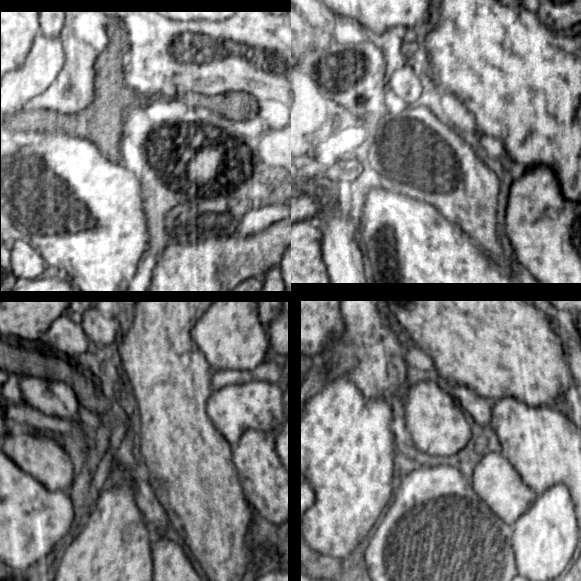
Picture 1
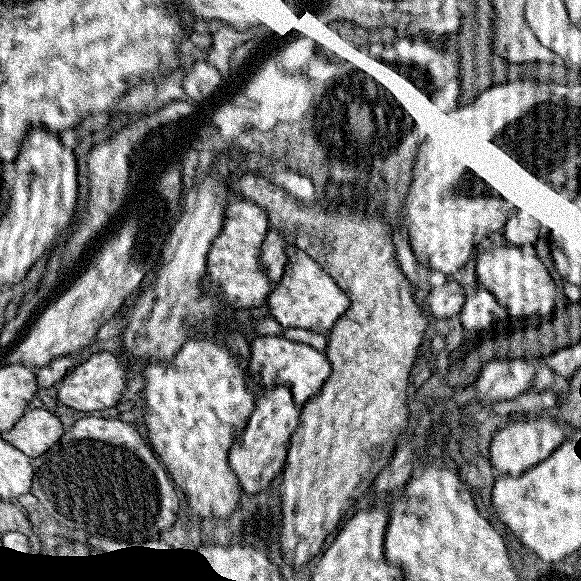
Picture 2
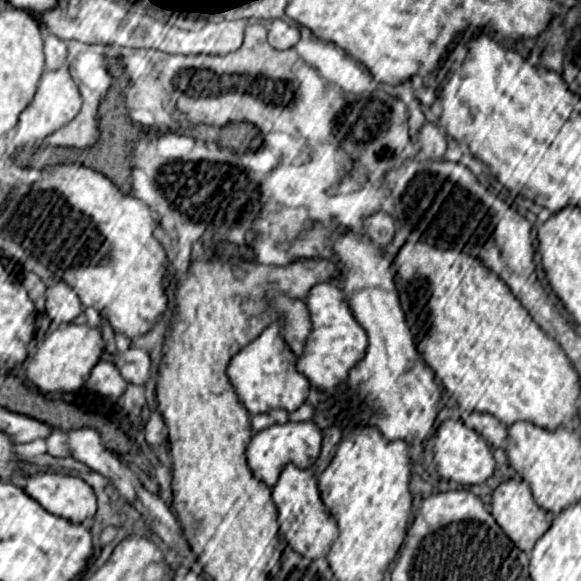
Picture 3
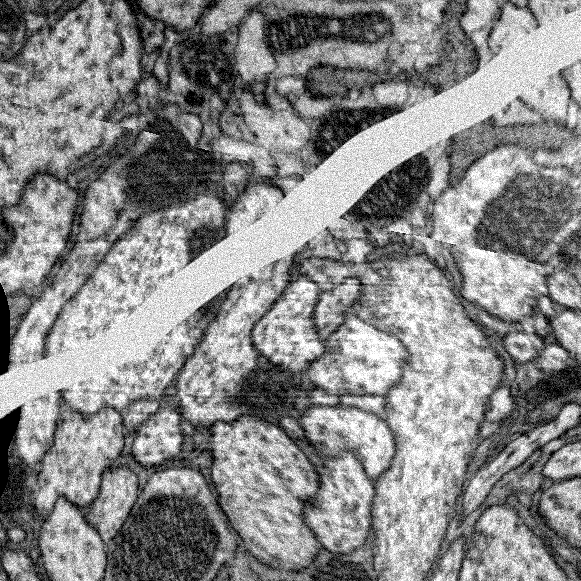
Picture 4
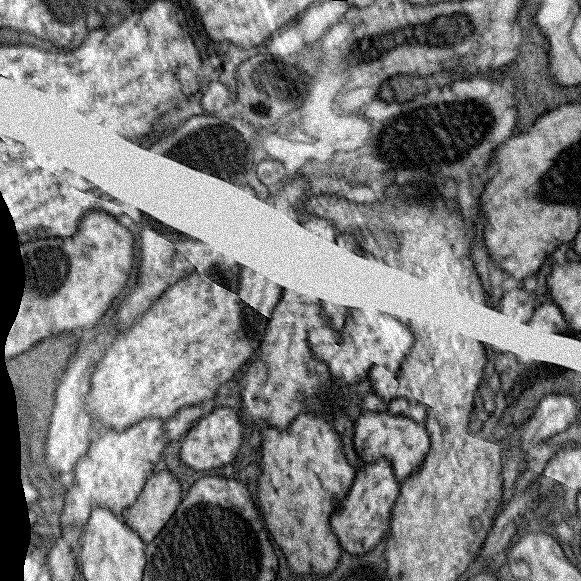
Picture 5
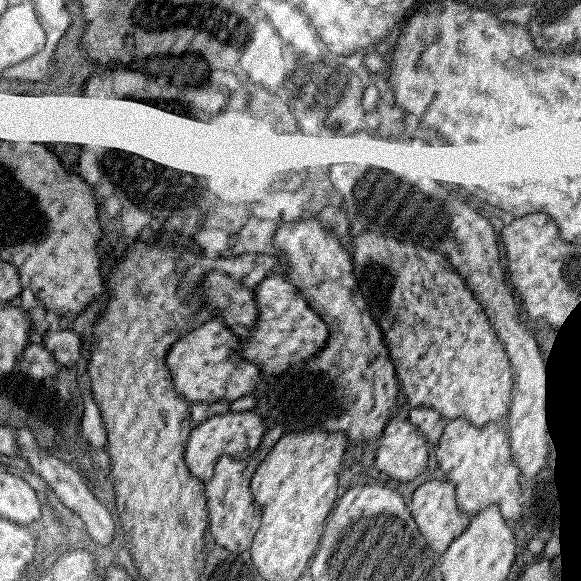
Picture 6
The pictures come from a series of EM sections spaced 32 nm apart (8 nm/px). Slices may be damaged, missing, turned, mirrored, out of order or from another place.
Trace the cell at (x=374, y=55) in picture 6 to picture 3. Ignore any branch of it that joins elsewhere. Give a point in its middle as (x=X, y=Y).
(x=425, y=96)

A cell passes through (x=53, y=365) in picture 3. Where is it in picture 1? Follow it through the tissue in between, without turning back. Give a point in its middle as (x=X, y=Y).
(x=27, y=309)

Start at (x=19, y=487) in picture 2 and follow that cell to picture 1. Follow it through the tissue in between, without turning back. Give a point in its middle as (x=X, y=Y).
(x=544, y=540)

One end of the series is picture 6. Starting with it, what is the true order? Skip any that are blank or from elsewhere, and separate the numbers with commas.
6, 4, 3, 5, 2, 1

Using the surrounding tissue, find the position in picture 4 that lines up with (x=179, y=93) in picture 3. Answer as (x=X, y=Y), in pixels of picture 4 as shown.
(x=384, y=39)

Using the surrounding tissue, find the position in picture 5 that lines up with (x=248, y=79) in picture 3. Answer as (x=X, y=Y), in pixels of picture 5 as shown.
(x=397, y=33)

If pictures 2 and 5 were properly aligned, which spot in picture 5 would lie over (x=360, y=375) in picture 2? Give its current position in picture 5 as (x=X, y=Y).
(x=457, y=446)

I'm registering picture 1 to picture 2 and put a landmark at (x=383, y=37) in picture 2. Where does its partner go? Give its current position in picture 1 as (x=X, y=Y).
(x=196, y=101)

